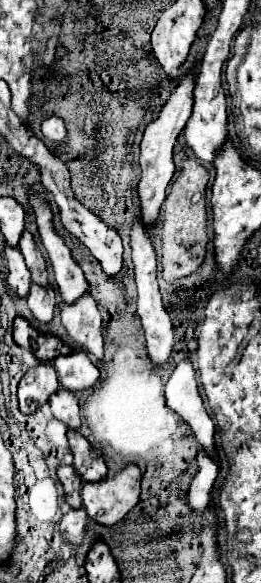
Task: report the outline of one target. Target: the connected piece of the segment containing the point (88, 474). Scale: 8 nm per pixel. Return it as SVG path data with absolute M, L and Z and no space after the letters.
M67 429L67 439L71 445L71 451L75 455L73 467L81 475L83 481L99 481L107 477L107 465L97 449L89 445L89 441L75 429Z

